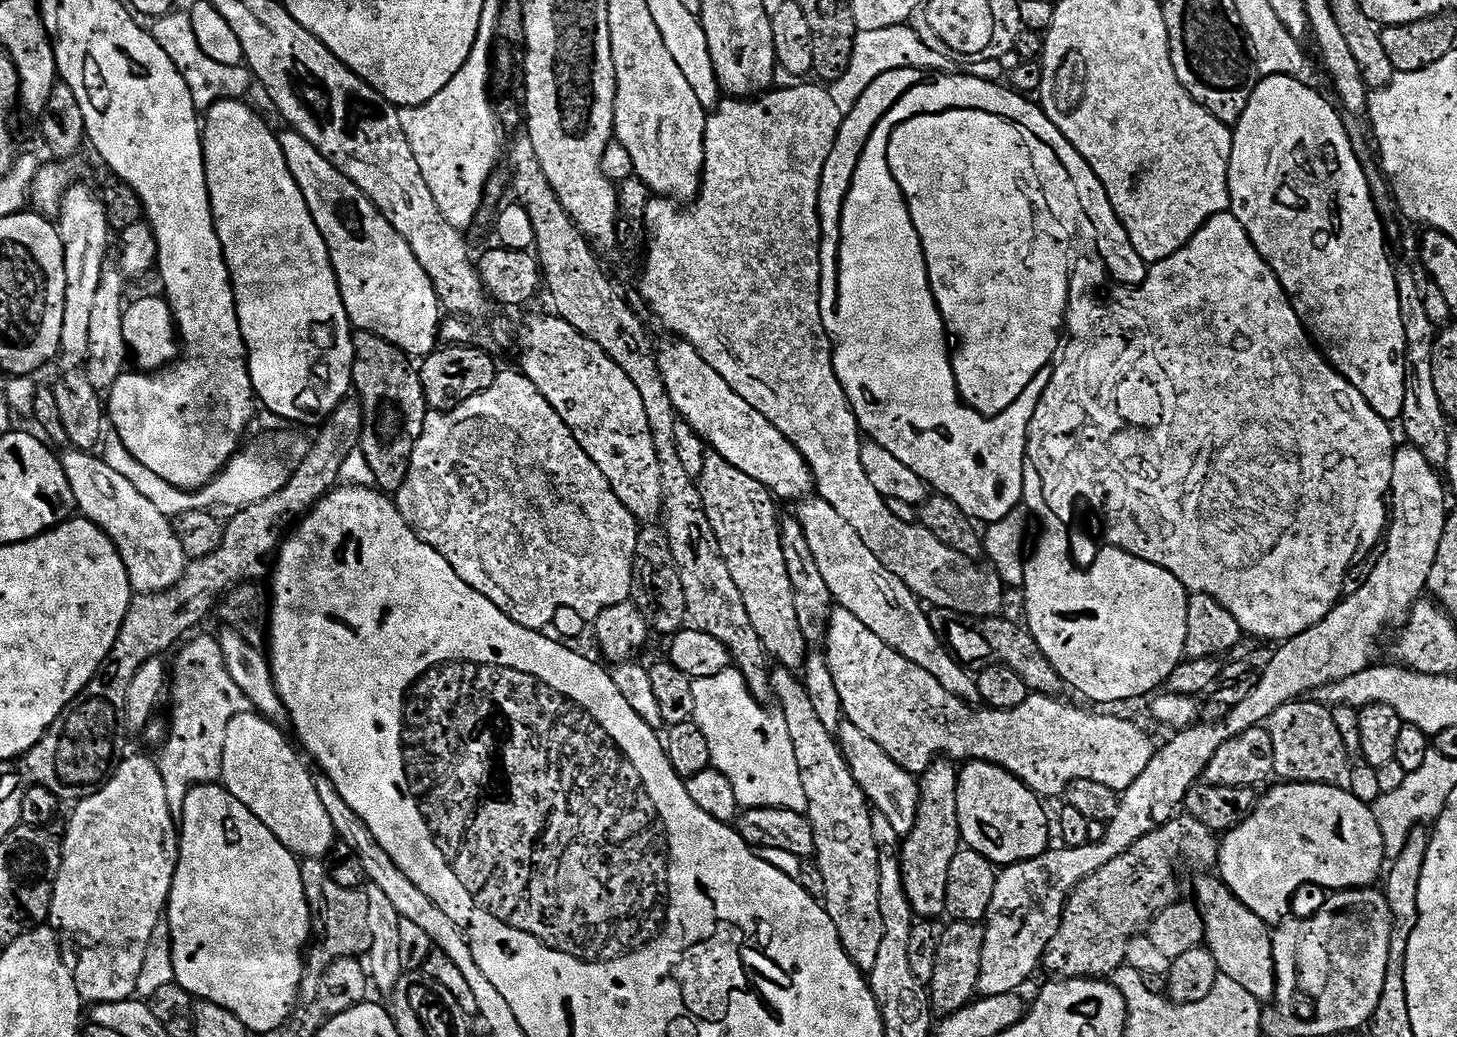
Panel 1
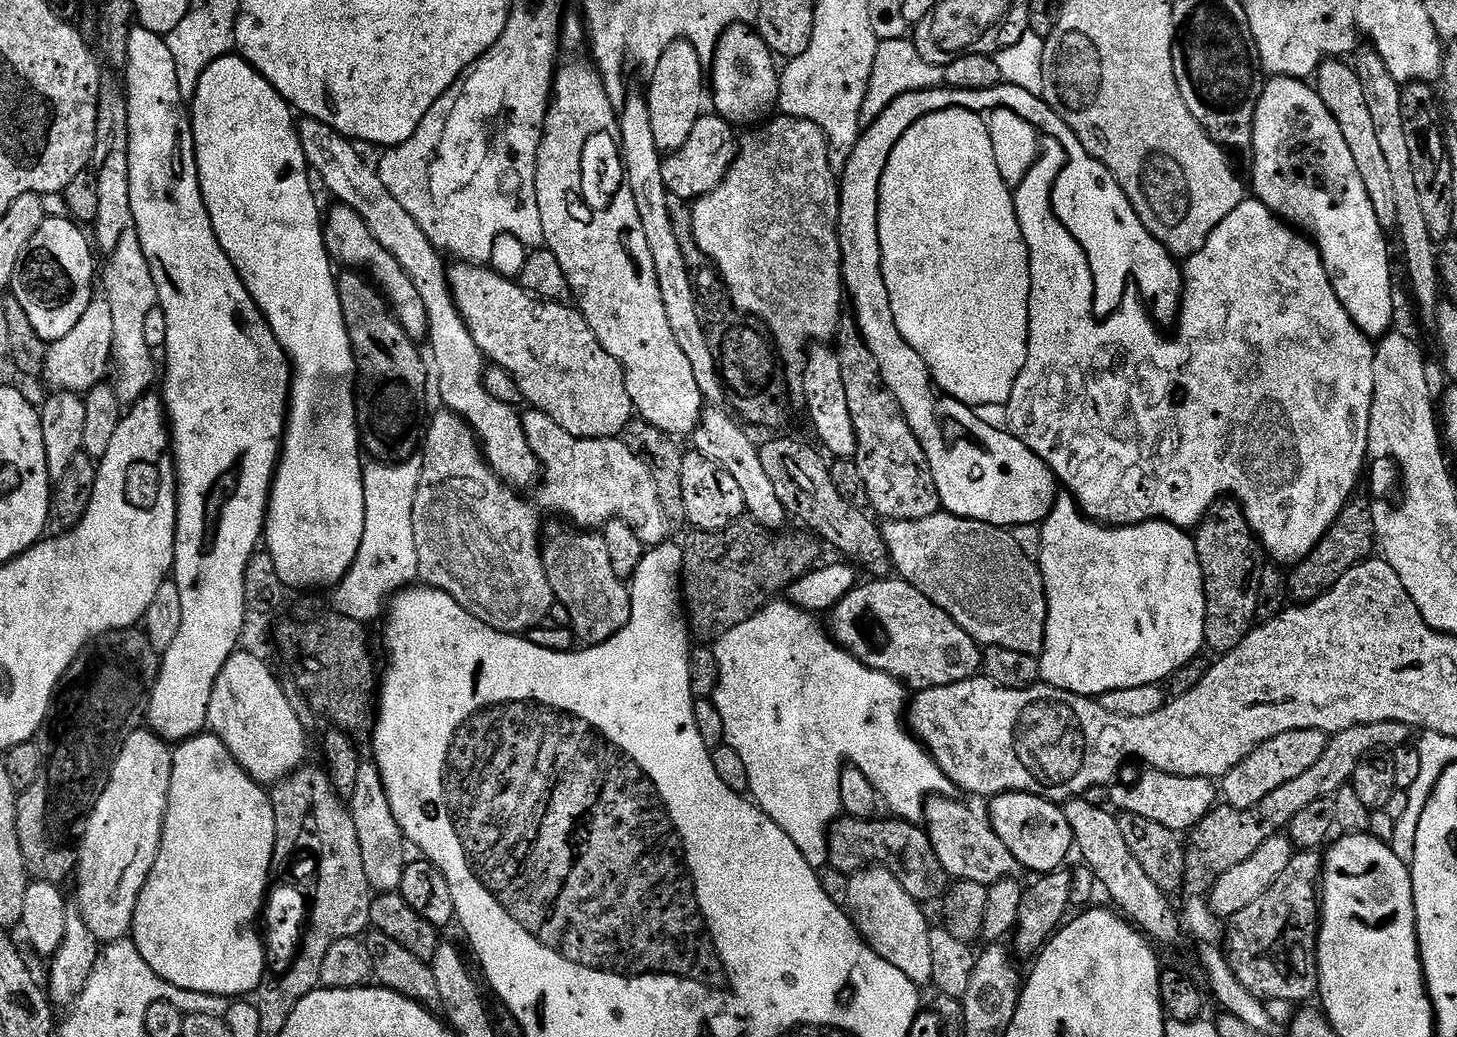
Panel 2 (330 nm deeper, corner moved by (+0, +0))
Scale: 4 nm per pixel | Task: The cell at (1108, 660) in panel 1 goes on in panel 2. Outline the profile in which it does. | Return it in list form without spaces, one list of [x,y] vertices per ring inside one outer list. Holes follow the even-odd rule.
[[[1064,490],[1057,495],[1050,514],[1040,524],[1042,550],[1040,551],[1040,573],[1044,579],[1048,613],[1046,614],[1046,638],[1044,649],[1038,657],[1040,662],[1040,680],[1051,688],[1073,692],[1079,696],[1099,698],[1110,690],[1130,690],[1130,686],[1160,684],[1183,668],[1186,662],[1201,655],[1200,648],[1205,647],[1204,623],[1206,622],[1206,598],[1204,597],[1204,575],[1198,562],[1198,550],[1195,539],[1185,529],[1166,523],[1165,520],[1147,520],[1141,524],[1109,526],[1089,520],[1080,511],[1071,492]]]

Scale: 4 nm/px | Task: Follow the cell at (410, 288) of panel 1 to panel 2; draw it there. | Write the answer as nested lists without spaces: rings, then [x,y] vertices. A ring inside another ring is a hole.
[[[342,203],[328,208],[322,223],[324,245],[333,261],[337,265],[344,264],[340,266],[345,269],[359,270],[371,277],[376,287],[384,293],[393,312],[396,313],[397,320],[408,331],[410,338],[417,342],[423,341],[428,334],[426,306],[422,306],[422,298],[414,287],[414,282],[410,282],[410,274],[406,274],[406,270],[402,270],[402,266],[398,266],[398,258],[394,258],[394,254],[390,254],[390,250],[386,250],[382,246],[382,242],[378,242],[378,238],[374,238],[374,234],[370,234],[370,226],[366,226],[366,222],[362,222],[362,218],[356,211]]]

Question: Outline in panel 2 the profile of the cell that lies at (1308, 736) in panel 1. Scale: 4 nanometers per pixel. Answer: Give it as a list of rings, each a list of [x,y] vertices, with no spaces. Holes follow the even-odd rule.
[[[1311,728],[1310,730],[1290,730],[1286,734],[1278,734],[1266,742],[1262,742],[1238,766],[1231,768],[1222,778],[1222,796],[1234,808],[1255,808],[1266,798],[1266,794],[1274,794],[1278,786],[1286,786],[1298,774],[1310,770],[1318,758],[1326,750],[1329,733]]]

